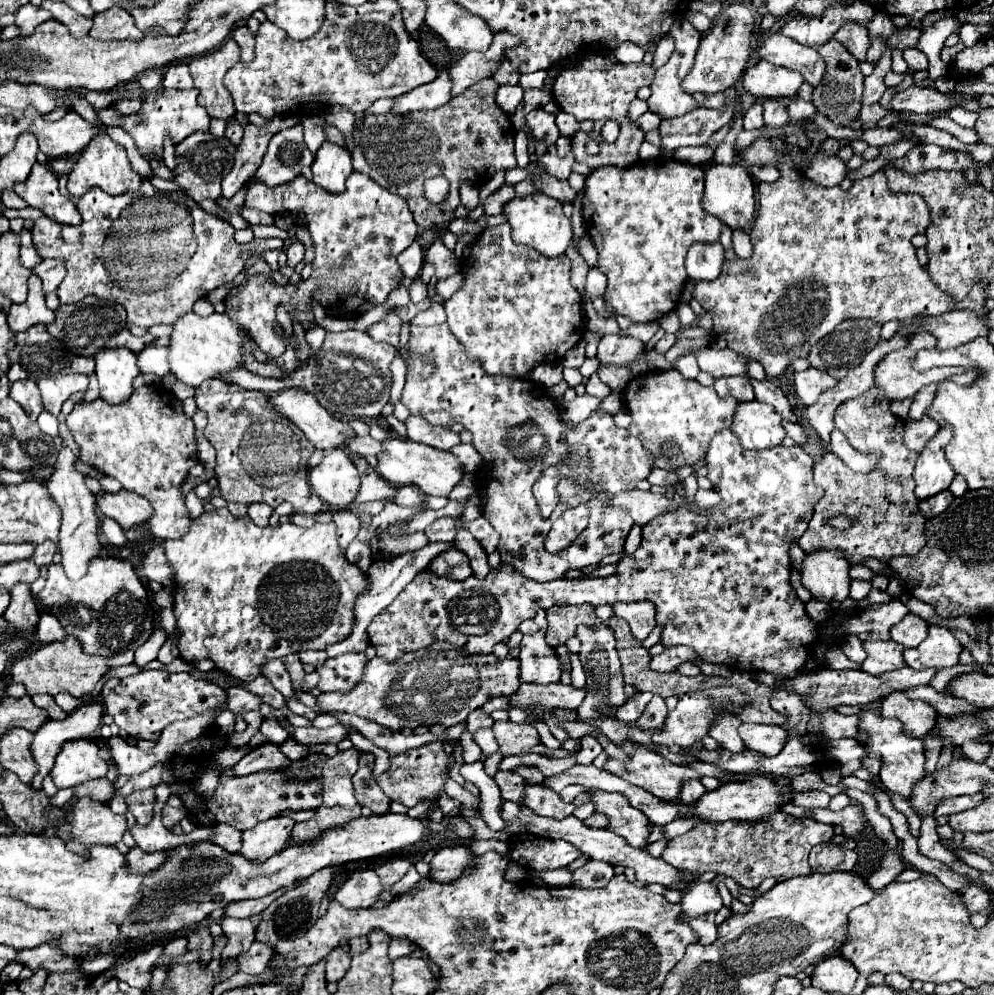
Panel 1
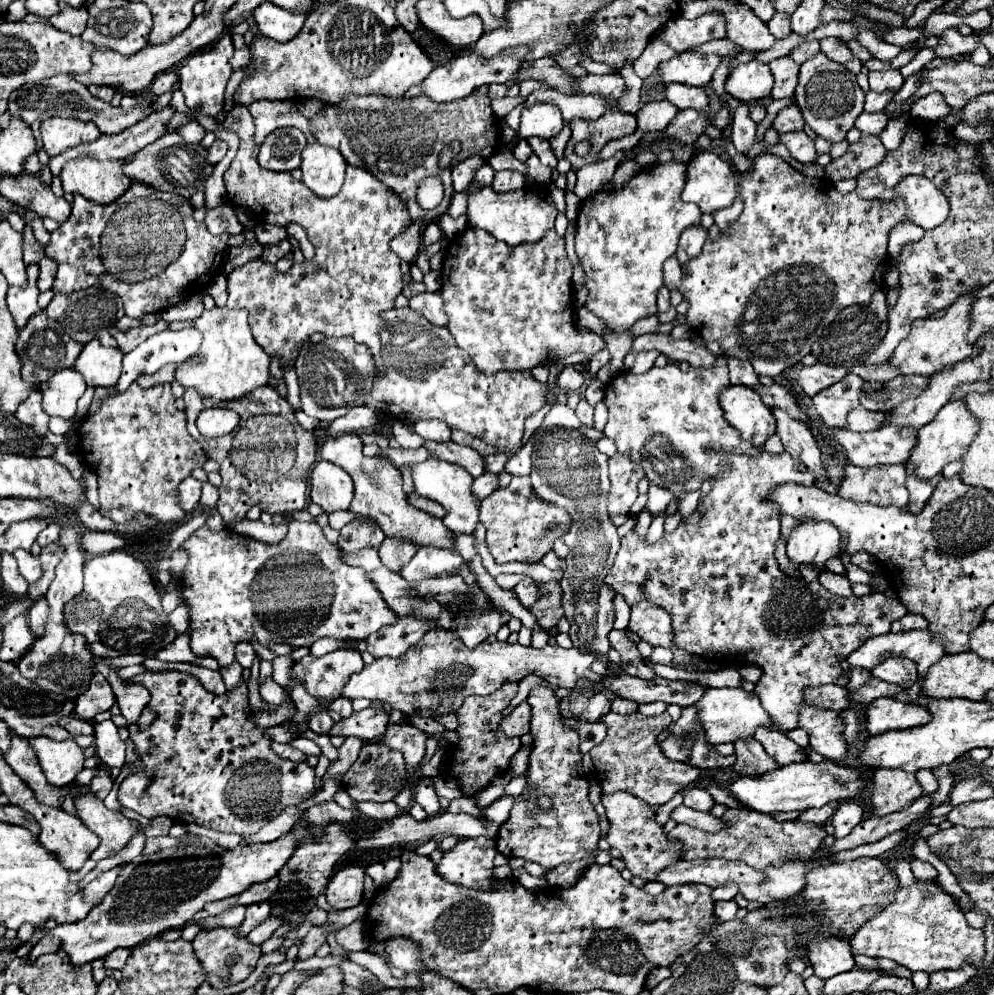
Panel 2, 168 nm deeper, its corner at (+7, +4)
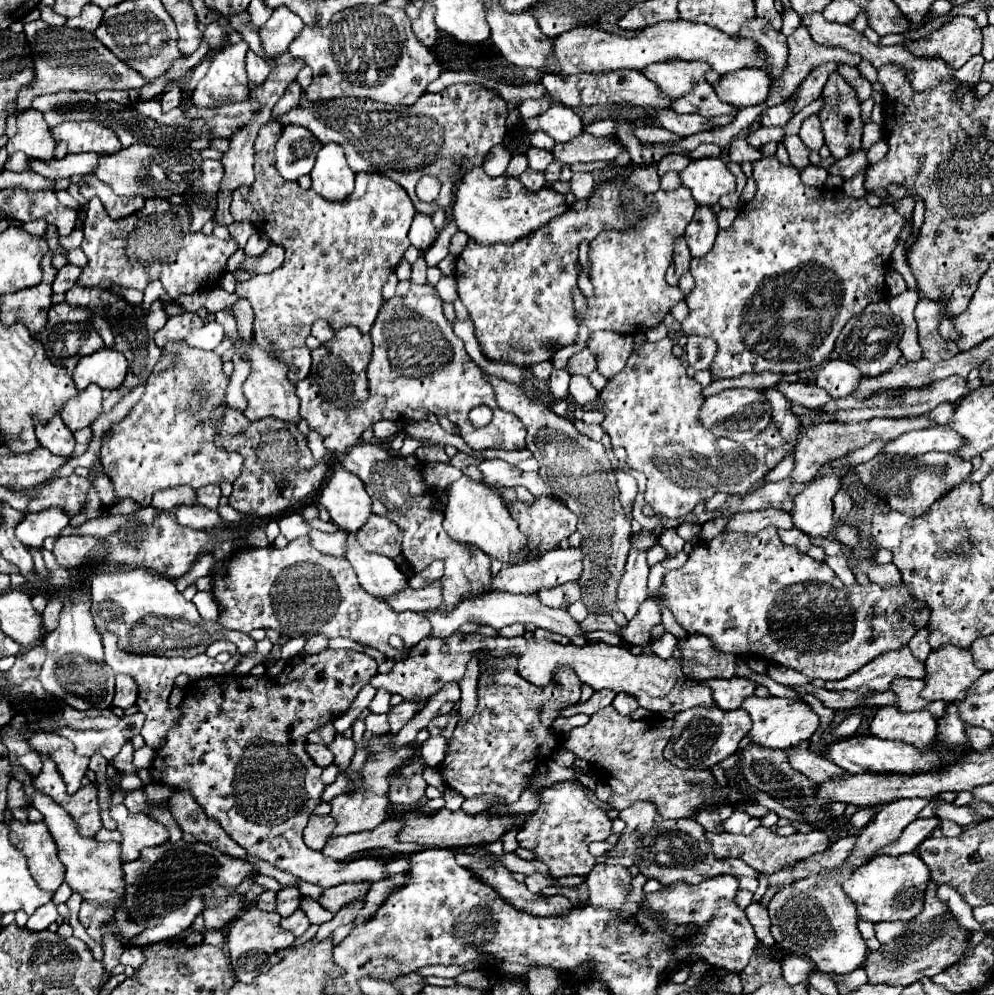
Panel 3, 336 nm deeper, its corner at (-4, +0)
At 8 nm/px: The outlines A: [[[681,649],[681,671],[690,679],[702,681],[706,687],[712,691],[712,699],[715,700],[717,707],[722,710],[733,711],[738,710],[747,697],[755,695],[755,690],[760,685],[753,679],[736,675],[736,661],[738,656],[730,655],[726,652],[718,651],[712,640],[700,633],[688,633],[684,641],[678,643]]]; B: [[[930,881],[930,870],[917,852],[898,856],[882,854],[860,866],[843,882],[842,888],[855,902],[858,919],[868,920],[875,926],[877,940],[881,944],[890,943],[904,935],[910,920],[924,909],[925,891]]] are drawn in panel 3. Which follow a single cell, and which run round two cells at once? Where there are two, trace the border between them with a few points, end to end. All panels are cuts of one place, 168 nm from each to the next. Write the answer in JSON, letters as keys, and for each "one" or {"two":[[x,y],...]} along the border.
{"A":{"two":[[735,676],[730,678],[704,679],[702,681]]},"B":{"two":[[908,922],[885,920],[874,924]]}}

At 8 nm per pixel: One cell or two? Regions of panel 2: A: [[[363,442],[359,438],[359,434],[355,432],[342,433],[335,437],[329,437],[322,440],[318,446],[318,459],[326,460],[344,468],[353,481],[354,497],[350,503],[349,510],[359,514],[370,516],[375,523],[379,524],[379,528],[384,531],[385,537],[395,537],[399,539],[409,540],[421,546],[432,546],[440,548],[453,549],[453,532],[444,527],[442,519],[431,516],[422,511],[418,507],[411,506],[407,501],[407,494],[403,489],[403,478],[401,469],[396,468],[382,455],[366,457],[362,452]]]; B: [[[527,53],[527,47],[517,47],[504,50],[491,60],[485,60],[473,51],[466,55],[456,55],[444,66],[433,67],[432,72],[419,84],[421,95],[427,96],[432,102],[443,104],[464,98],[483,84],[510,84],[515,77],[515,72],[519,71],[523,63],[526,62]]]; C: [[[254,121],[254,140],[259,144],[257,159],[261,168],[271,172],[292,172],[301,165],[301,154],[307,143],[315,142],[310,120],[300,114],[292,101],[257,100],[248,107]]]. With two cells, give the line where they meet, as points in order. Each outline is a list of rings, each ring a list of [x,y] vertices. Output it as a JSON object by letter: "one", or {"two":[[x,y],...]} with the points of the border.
{"A":"one","B":"one","C":{"two":[[307,142],[305,136],[296,127],[286,126],[274,129],[259,145]]}}

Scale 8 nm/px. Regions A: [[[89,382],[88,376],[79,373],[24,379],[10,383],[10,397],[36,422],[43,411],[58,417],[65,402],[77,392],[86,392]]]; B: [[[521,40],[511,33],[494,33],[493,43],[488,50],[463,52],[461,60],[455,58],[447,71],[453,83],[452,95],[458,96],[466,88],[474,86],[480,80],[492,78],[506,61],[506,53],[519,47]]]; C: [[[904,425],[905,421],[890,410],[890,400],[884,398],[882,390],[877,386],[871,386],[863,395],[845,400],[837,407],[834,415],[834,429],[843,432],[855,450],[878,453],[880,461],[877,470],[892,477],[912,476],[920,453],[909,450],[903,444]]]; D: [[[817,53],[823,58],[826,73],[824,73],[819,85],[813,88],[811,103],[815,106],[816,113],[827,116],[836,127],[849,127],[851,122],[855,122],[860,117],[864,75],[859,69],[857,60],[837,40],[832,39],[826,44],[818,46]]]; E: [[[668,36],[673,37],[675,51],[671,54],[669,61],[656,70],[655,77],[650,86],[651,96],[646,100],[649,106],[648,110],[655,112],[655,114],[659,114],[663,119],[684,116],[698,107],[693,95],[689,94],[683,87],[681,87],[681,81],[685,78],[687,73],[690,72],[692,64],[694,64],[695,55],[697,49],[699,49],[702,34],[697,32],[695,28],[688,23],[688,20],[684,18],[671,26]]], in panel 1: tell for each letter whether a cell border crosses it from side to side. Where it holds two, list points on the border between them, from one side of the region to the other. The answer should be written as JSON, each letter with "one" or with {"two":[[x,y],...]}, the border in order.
{"A":{"two":[[37,379],[36,383],[44,410]]},"B":"one","C":"one","D":"one","E":"one"}

